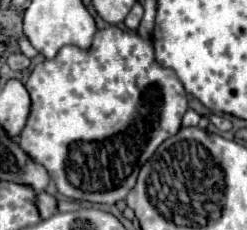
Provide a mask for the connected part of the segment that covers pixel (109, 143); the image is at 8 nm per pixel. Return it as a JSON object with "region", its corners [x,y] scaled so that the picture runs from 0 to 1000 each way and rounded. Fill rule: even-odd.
{"region":[[[474,113],[401,130],[368,217],[255,200],[231,252],[142,287],[101,374],[126,409],[126,496],[85,574],[77,635],[190,730],[255,852],[393,887],[474,887],[514,861],[555,800],[571,722],[676,600],[725,574],[733,513],[765,470],[741,365],[684,296],[636,278],[619,191]]]}

